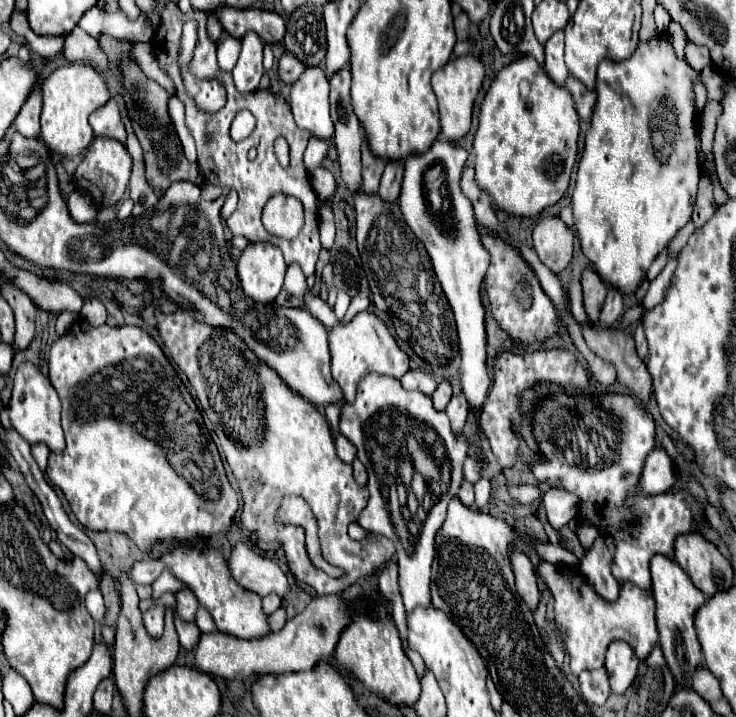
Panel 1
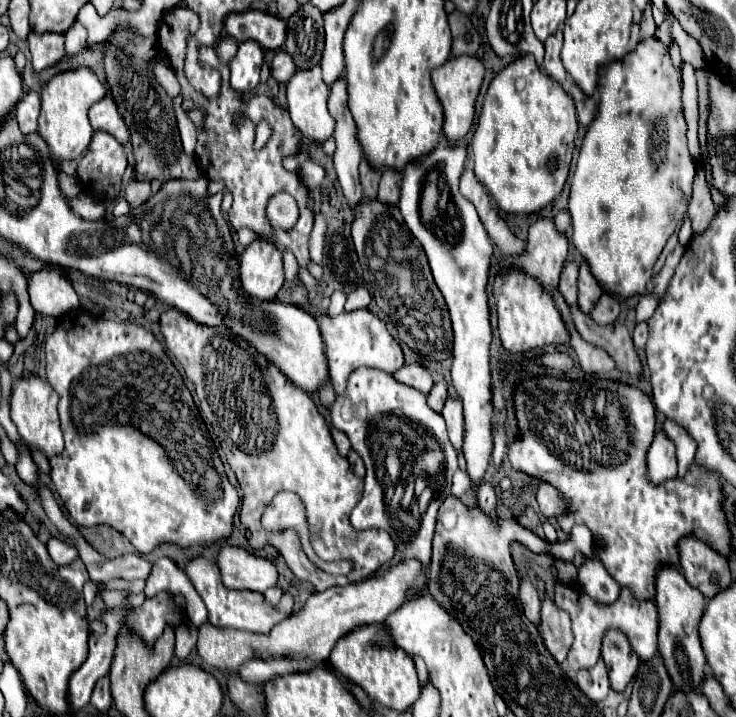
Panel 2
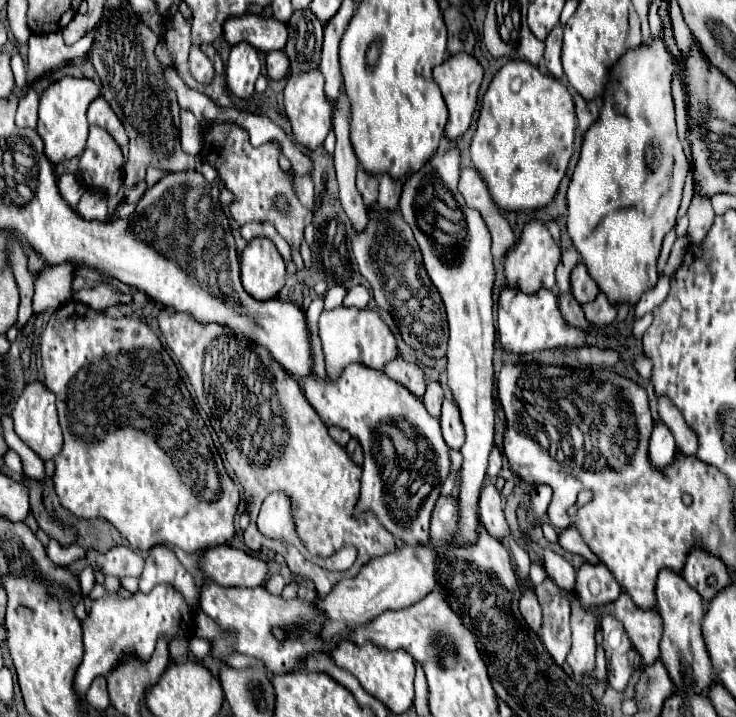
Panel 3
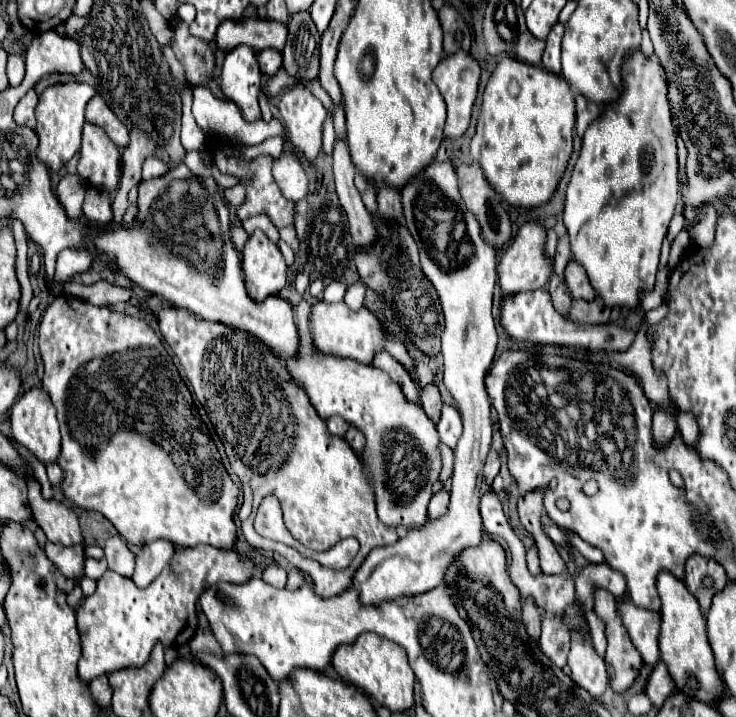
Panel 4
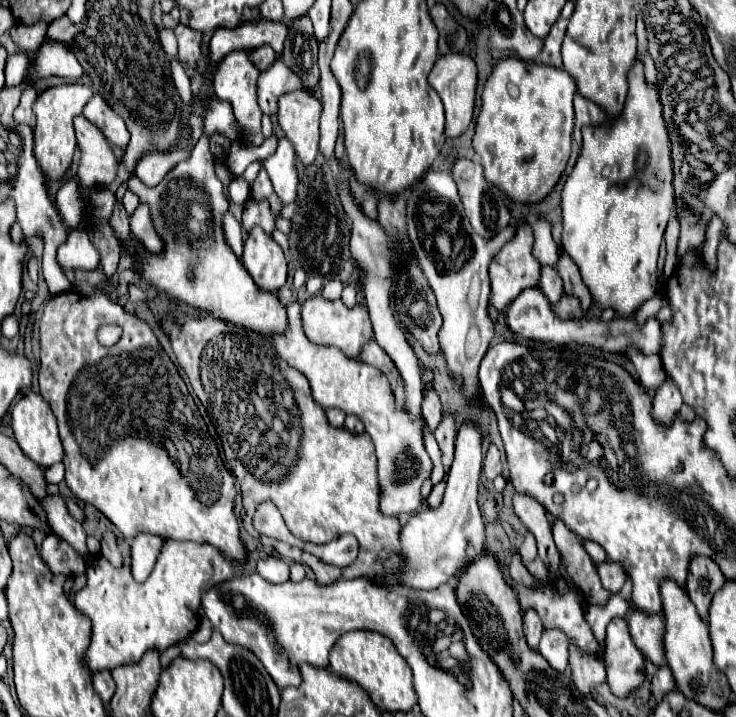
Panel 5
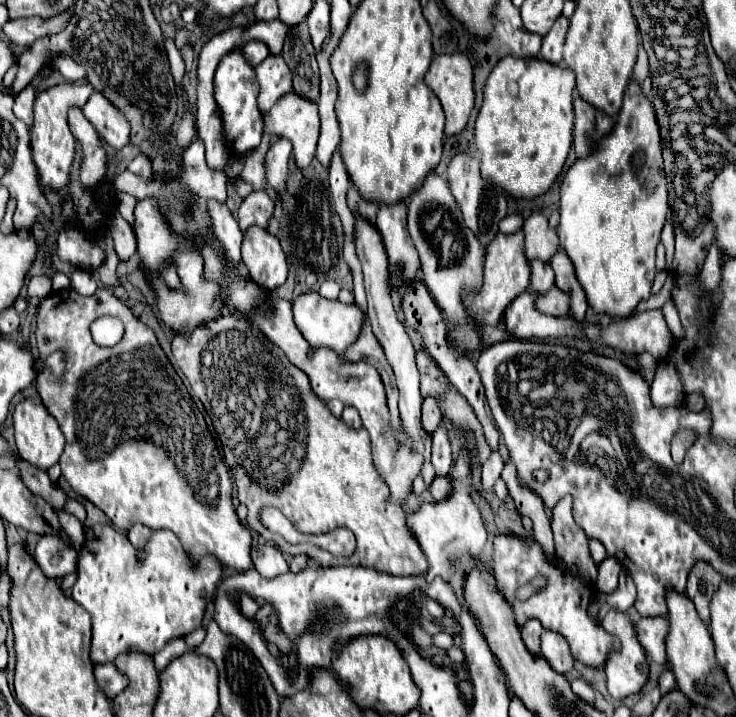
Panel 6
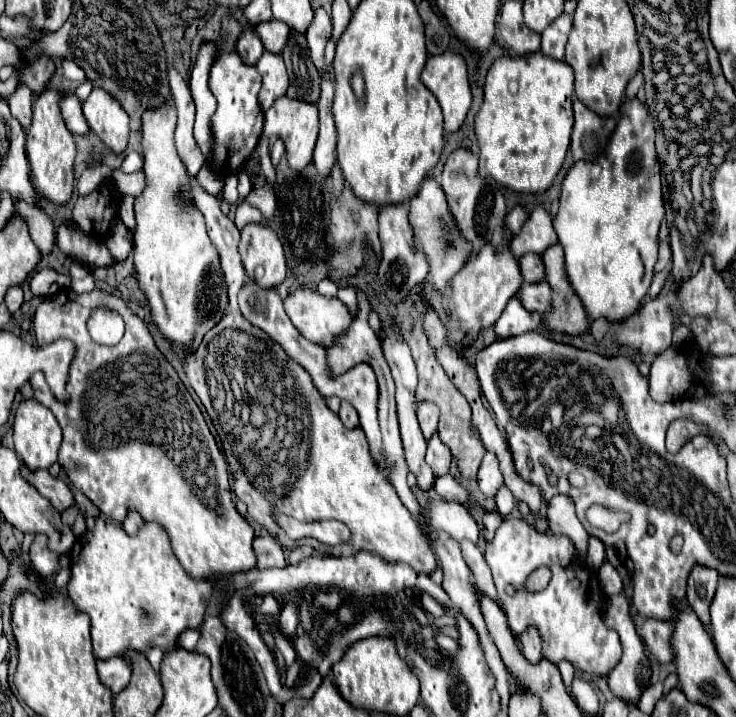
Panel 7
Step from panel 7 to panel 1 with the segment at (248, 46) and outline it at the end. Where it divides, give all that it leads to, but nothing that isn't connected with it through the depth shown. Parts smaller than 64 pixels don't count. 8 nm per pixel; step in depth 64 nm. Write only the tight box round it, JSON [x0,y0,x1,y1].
[278,52,304,84]

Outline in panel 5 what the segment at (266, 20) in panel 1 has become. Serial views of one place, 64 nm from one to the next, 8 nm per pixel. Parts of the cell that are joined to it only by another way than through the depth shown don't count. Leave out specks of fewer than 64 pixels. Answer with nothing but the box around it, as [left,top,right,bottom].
[208,20,288,70]

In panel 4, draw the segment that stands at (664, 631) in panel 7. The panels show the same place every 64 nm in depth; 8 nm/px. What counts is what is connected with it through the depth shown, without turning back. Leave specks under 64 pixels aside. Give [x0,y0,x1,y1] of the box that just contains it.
[618,598,660,666]

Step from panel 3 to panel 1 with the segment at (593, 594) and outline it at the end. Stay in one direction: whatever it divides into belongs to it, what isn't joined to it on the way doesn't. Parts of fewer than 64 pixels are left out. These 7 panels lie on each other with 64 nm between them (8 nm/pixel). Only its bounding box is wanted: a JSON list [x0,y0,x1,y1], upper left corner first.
[580,536,620,602]

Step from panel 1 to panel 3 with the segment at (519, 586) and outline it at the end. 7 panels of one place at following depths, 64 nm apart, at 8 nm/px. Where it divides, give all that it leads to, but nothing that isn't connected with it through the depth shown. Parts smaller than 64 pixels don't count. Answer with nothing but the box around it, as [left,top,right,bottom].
[518,592,542,632]

